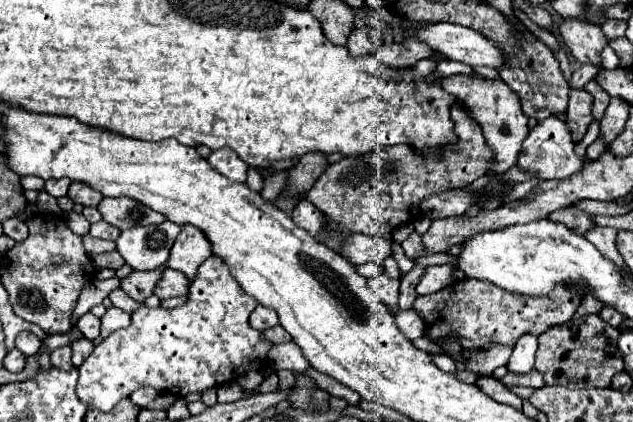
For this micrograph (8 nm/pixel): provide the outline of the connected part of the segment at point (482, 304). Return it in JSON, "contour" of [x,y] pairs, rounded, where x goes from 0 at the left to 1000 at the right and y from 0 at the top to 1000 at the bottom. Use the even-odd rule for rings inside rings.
{"contour":[[[742,659],[733,668],[717,668],[686,697],[660,701],[651,730],[673,754],[673,801],[692,806],[705,787],[717,782],[730,801],[730,825],[746,829],[765,825],[777,810],[812,820],[815,801],[828,787],[840,787],[850,796],[869,773],[891,768],[907,749],[916,711],[916,697],[900,692],[891,678],[878,678],[875,692],[866,697],[866,706],[840,706],[828,697],[803,697],[803,687],[790,687],[774,668],[752,668]]]}

